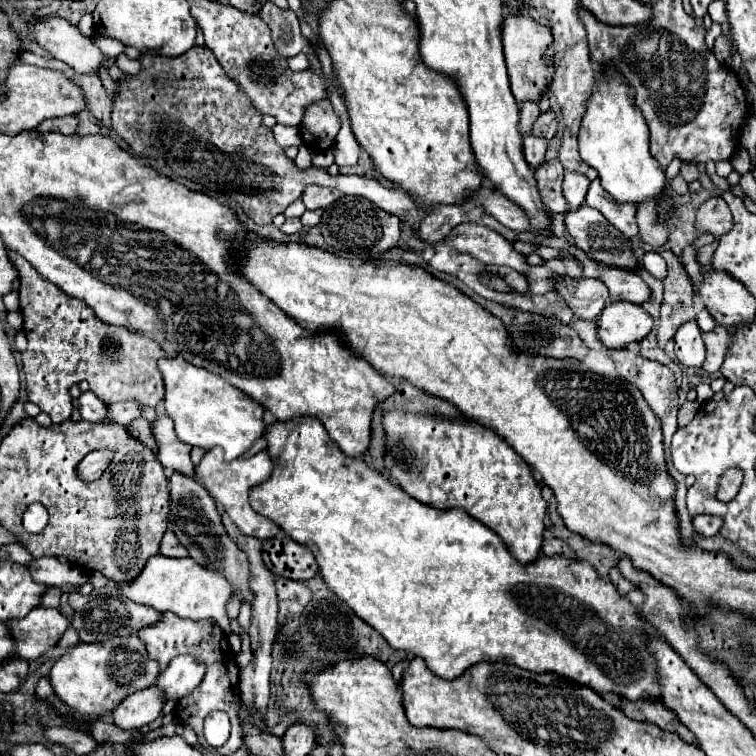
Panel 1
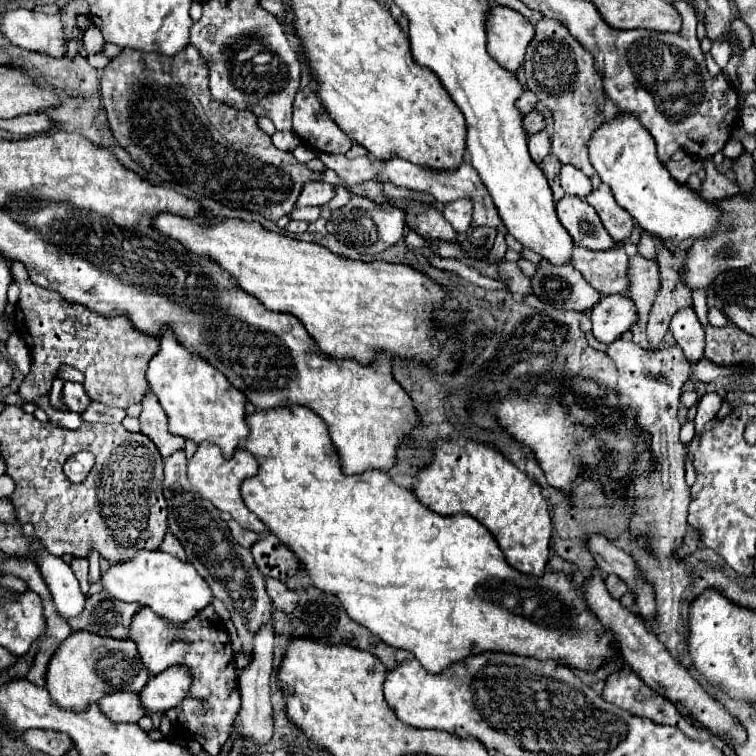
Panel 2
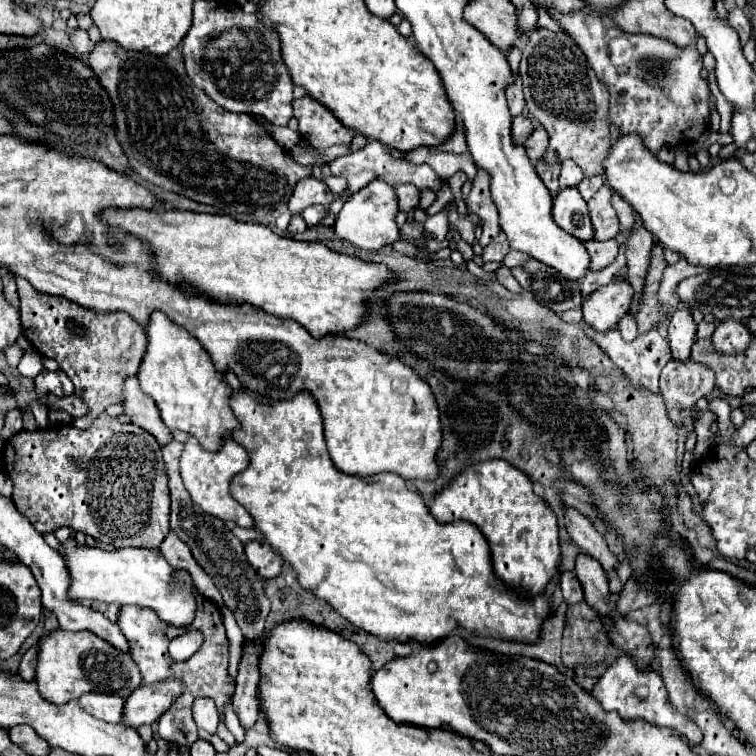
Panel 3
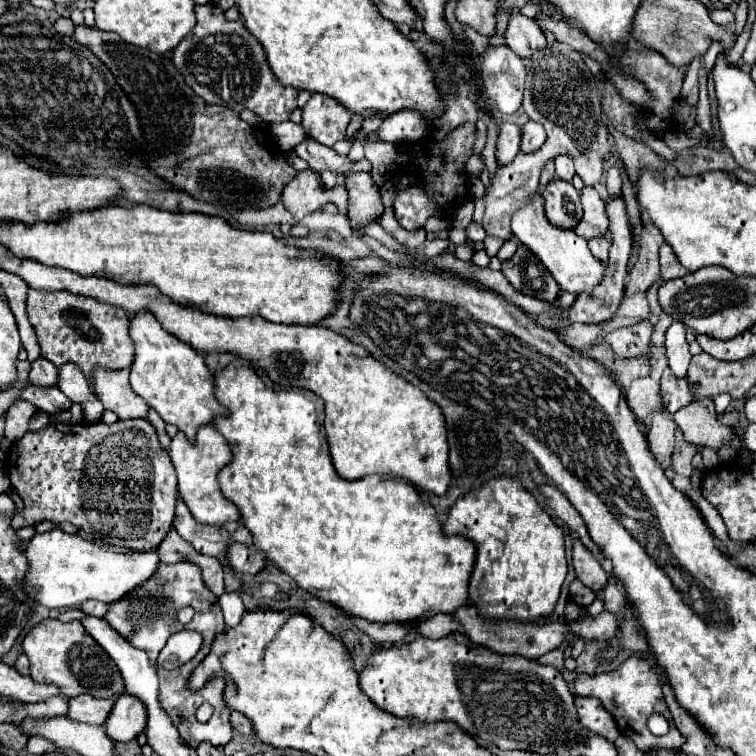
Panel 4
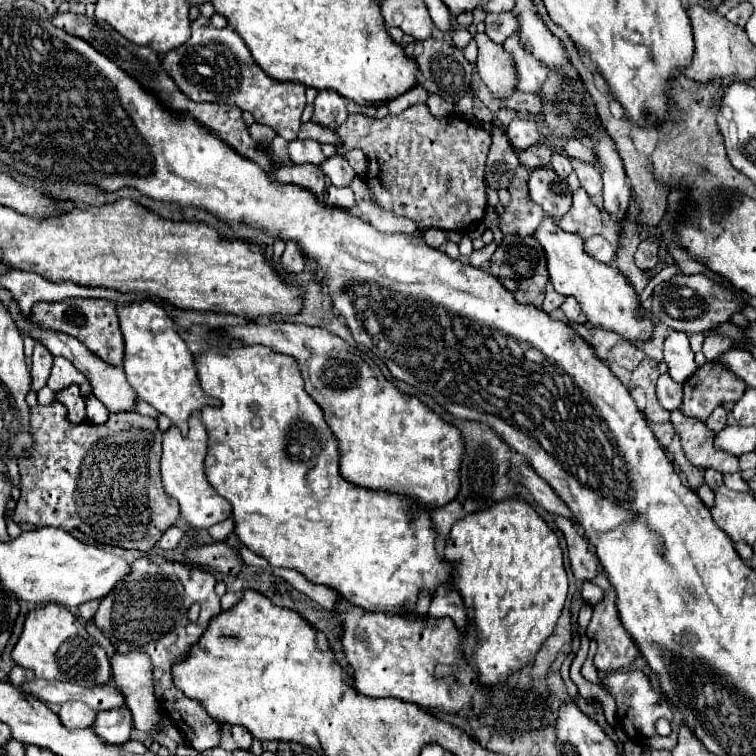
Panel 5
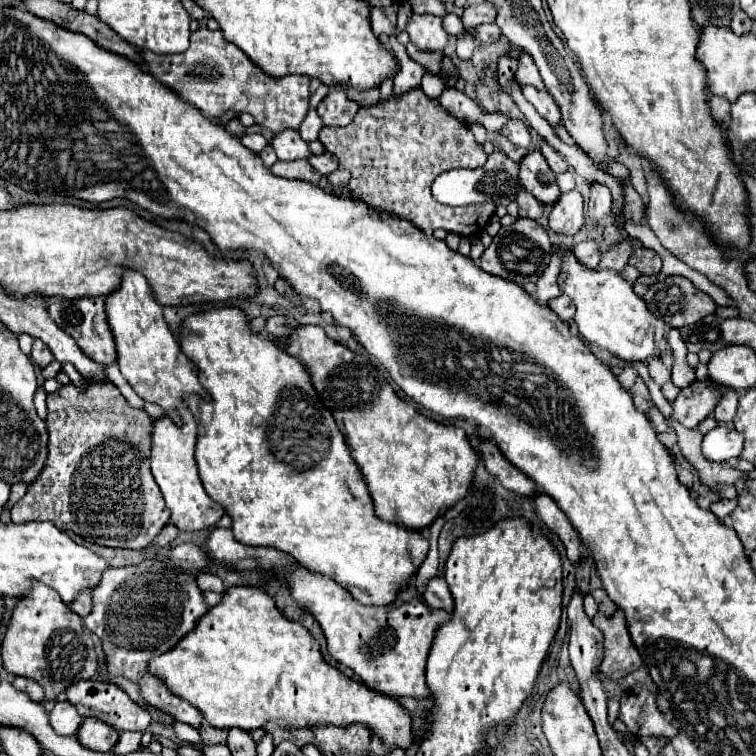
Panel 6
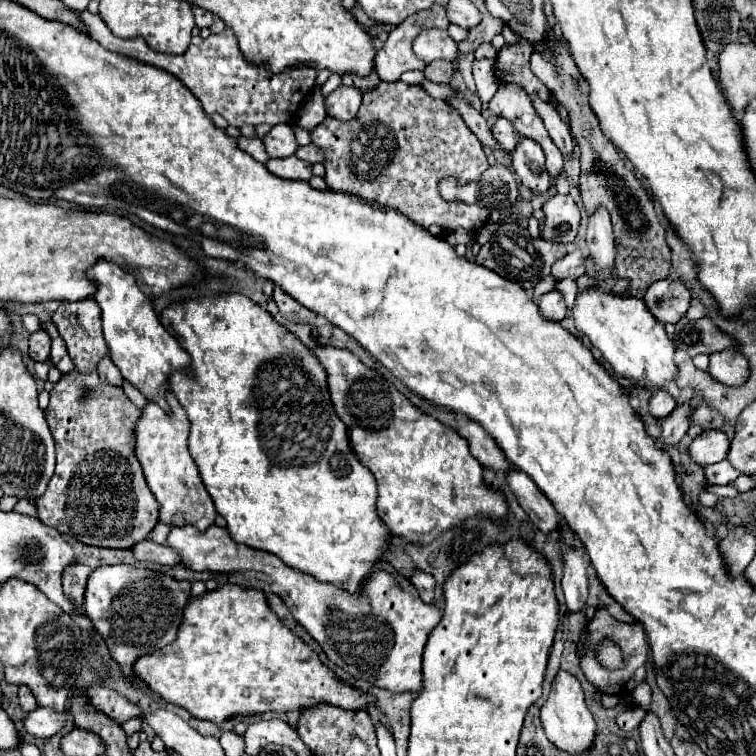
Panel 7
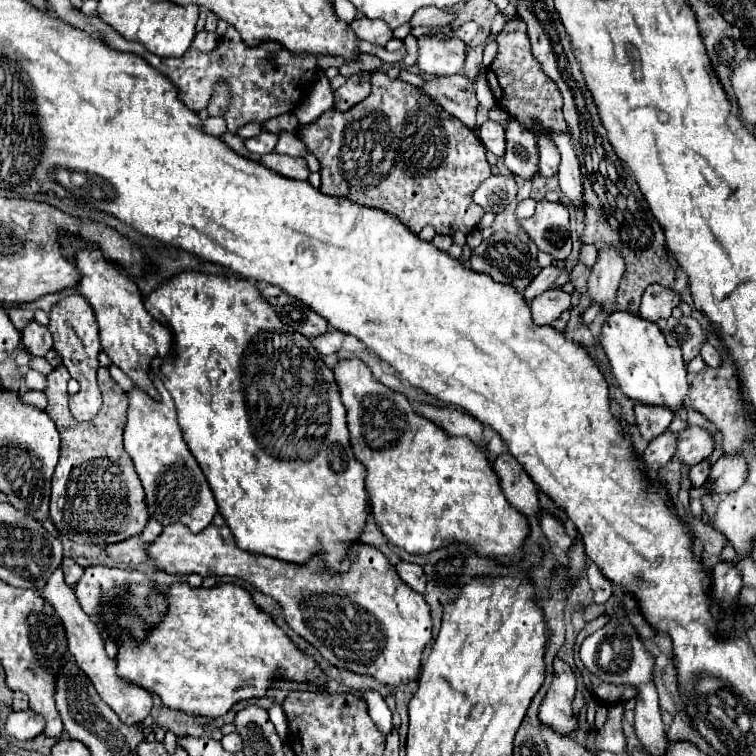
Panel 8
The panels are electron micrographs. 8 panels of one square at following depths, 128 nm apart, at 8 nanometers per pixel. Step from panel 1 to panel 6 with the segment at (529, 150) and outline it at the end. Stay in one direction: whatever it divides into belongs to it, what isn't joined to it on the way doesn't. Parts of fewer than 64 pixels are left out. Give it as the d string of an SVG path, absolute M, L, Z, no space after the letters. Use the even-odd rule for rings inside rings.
M508 120L500 134L504 134L516 146L530 146L530 130L522 120Z

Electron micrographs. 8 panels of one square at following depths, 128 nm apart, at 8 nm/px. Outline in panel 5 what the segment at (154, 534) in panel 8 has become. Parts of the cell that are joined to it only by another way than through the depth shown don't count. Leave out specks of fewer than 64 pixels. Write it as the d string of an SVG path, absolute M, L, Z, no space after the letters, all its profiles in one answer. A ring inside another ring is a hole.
M172 526L172 528L170 528L170 530L166 530L166 532L164 532L164 536L160 538L158 548L162 548L162 550L174 550L174 548L180 544L182 534L184 534L184 532L182 532L180 528Z

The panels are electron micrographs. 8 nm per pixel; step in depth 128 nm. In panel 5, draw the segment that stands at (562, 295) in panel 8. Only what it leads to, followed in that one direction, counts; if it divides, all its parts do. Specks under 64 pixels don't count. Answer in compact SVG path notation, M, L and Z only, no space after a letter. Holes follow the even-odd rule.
M566 298L564 300L564 304L560 306L560 310L562 310L562 314L570 320L570 322L576 322L576 324L586 324L586 316L582 314L582 310L580 310L580 306L578 306L578 302L576 302L576 298Z

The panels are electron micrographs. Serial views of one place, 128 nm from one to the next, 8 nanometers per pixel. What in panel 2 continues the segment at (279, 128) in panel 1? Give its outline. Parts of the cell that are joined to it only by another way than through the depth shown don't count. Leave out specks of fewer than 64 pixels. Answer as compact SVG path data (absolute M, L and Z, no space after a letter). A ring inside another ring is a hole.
M274 132L272 140L274 140L276 148L288 150L288 152L292 152L300 144L300 138L294 132Z

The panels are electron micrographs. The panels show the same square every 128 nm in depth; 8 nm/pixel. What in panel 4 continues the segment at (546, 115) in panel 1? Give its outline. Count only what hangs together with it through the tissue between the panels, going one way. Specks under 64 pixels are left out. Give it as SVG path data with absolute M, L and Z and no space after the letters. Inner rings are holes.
M500 124L498 142L496 142L496 158L498 164L508 164L518 152L520 152L520 140L522 140L522 128L518 124Z

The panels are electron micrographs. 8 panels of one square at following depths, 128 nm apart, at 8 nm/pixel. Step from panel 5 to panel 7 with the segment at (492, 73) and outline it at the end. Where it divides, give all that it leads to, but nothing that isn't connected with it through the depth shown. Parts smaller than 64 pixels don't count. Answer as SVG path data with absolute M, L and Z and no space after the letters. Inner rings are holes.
M436 4L434 8L424 12L416 12L414 16L410 16L408 20L392 28L388 40L384 42L382 50L376 56L376 72L380 80L396 82L405 71L423 71L426 68L426 64L418 60L416 54L412 52L410 42L420 30L432 28L432 26L441 29L447 29L450 26L446 8L442 4Z

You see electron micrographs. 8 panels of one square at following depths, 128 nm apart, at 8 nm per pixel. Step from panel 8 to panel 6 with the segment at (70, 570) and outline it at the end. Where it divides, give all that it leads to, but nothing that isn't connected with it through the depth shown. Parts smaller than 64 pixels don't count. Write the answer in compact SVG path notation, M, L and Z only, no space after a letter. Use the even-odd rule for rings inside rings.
M82 592L78 598L76 598L76 602L70 606L70 610L72 612L76 612L78 616L88 616L88 612L92 610L92 594L90 592Z

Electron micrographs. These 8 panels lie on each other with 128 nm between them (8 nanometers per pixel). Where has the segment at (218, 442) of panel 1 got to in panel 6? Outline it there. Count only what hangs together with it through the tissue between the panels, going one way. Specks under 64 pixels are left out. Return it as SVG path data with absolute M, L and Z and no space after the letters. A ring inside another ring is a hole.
M124 272L120 290L106 296L106 312L116 340L120 372L140 398L162 406L176 424L180 424L178 406L186 394L198 394L204 400L210 400L204 388L200 388L196 366L182 354L180 344L164 320L162 306L156 302L154 290L140 272Z

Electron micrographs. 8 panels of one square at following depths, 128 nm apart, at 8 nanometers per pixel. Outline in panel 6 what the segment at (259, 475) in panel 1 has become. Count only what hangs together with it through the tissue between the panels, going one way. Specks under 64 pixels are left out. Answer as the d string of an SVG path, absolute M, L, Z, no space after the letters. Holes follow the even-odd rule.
M182 404L180 406L180 416L182 416L182 426L176 426L168 416L160 418L154 422L154 432L152 432L152 474L164 494L166 506L172 510L172 524L176 524L180 530L194 532L194 530L206 530L212 528L222 516L224 508L216 504L204 490L196 460L194 460L194 446L196 446L196 420L192 412Z

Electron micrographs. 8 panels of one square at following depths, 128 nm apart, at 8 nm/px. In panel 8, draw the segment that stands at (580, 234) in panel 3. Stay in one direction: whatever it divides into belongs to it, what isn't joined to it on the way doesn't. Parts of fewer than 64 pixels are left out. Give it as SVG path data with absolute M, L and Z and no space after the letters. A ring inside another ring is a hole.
M510 118L506 124L506 154L508 170L520 178L534 178L538 174L538 146L536 134L524 128L518 120Z

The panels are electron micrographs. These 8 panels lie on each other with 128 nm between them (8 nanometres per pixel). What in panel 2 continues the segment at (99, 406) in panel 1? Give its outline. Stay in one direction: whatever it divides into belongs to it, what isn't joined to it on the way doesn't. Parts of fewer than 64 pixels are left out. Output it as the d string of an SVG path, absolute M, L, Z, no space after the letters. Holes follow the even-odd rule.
M66 382L64 390L62 390L62 396L64 396L64 404L68 406L68 410L78 412L78 414L82 414L90 404L90 398L88 398L88 394L86 394L82 384Z

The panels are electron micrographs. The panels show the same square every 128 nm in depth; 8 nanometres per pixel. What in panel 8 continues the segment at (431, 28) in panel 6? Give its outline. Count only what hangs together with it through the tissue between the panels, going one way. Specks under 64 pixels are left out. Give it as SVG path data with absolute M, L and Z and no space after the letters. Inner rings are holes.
M424 34L418 38L418 66L424 72L450 76L462 72L466 58L466 44L460 38L442 34Z

